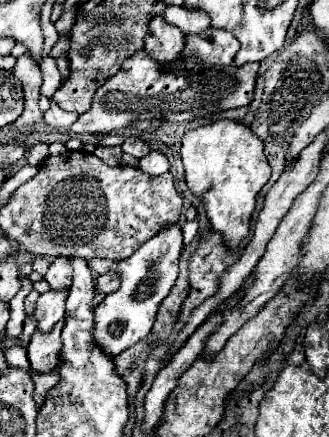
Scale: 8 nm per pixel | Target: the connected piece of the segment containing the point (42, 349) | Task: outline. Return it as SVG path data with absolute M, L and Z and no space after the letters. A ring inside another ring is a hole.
M64 320L56 324L54 332L48 332L48 336L44 336L42 332L34 332L30 346L28 346L30 372L50 374L56 368L56 356L58 356L58 350L62 348L62 340L60 340L62 324Z

